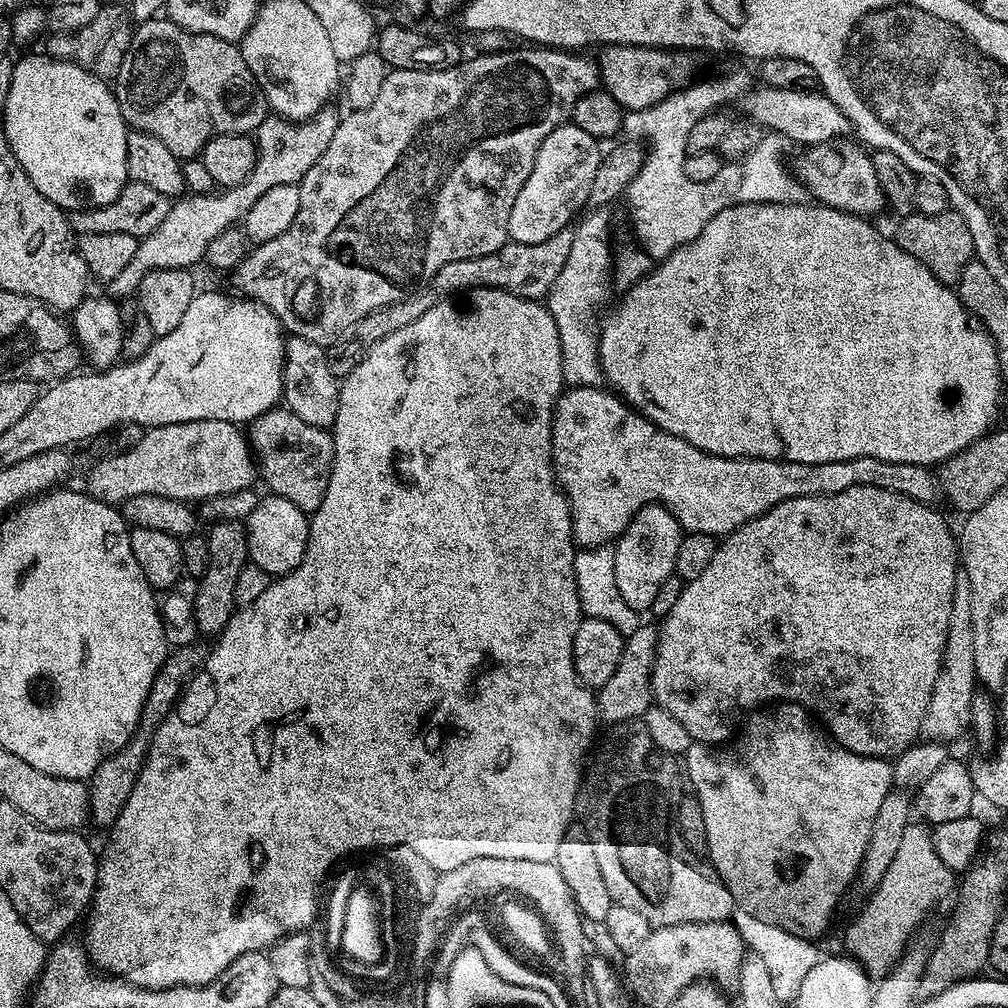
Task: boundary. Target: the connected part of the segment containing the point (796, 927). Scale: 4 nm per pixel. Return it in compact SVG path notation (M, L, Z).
M780 702L775 706L764 706L753 711L743 721L742 727L733 739L723 746L693 742L682 756L682 768L686 780L692 783L696 791L696 800L700 803L700 816L704 819L704 836L708 839L707 859L718 875L724 879L724 885L730 890L735 907L754 914L754 918L762 918L762 922L770 922L774 926L782 926L782 930L790 930L790 934L800 936L803 940L815 941L828 928L844 891L857 879L860 863L864 860L866 846L874 830L874 818L878 818L878 809L882 806L882 798L893 791L892 764L878 756L863 756L846 750L832 739L831 735L814 719L813 713L800 704Z

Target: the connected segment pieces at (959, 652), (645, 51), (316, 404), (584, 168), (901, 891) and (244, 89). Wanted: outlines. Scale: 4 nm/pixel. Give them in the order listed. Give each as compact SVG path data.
M957 567L954 574L954 602L950 610L950 626L944 647L944 657L930 694L930 706L920 727L923 739L953 742L972 727L972 700L978 694L978 681L974 670L974 630L970 622L970 574Z
M609 44L599 49L600 82L620 107L640 112L665 100L671 92L685 87L697 75L696 60L691 51L670 48L651 48L637 44Z
M289 335L284 343L283 403L285 407L315 428L329 429L336 421L340 387L329 368L325 347L301 336Z
M565 122L546 134L546 142L534 158L530 178L518 190L515 219L548 220L547 235L556 234L567 227L572 216L591 197L594 178L601 173L601 143L576 124Z
M910 822L906 826L906 831L902 833L902 843L898 845L898 851L894 853L894 862L890 862L890 870L882 878L882 882L871 893L870 898L864 904L864 909L856 916L856 921L844 932L844 944L847 955L853 960L857 960L869 980L879 982L898 963L900 956L904 952L905 944L913 937L914 933L925 923L924 915L954 888L954 872L943 864L938 854L935 852L932 833L923 823Z
M167 18L143 21L133 31L120 73L114 78L114 91L120 113L124 115L129 129L152 135L180 162L186 162L191 156L192 159L199 157L206 142L215 136L255 133L270 112L254 74L250 74L250 66L246 66L239 47L233 41L201 32L187 32Z

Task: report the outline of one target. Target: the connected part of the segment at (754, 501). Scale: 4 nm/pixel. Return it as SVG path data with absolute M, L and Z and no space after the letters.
M572 388L561 391L556 400L556 408L552 412L552 467L556 469L556 479L564 495L568 497L568 505L572 511L572 539L581 549L596 548L600 544L612 544L626 530L626 526L647 504L662 504L670 509L674 518L680 523L685 533L697 532L698 534L710 534L717 538L723 538L732 532L737 532L746 522L766 514L774 506L786 502L790 498L806 498L807 496L829 496L838 494L842 490L850 490L850 486L878 486L878 490L894 490L894 494L906 494L906 498L914 498L923 504L935 505L936 499L941 499L940 482L937 473L931 467L923 464L911 464L910 462L886 462L882 458L850 458L842 462L822 462L821 464L803 464L802 462L790 462L789 460L751 460L742 458L730 458L729 456L715 456L709 452L698 450L698 446L690 446L682 438L662 430L652 420L647 420L639 412L633 410L615 391L603 392L600 388Z

